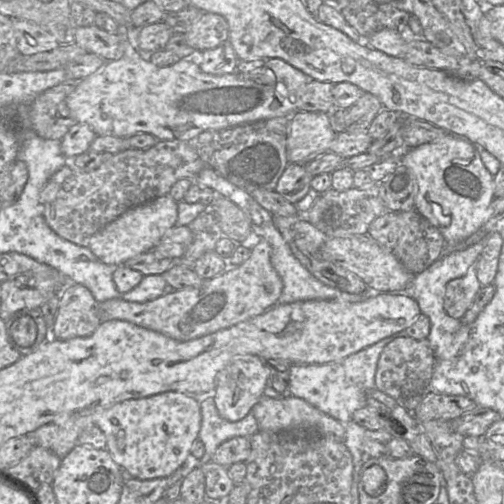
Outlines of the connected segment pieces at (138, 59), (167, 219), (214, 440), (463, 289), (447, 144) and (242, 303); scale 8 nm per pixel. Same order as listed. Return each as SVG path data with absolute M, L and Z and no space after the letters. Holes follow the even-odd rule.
M118 25L116 34L124 40L123 56L118 60L106 61L99 71L77 81L75 89L66 97L71 115L77 122L88 124L97 136L112 135L125 138L138 133L149 133L159 140L187 142L204 130L220 130L270 118L290 117L297 111L298 89L314 80L279 58L268 59L263 67L250 73L240 73L236 70L224 75L203 72L198 64L191 61L191 55L170 66L160 67L153 64L149 56L145 56L131 45L127 26ZM180 125L188 125L188 129L182 134L174 133L174 128Z
M168 194L150 202L132 207L95 233L89 249L103 263L111 266L123 265L127 260L152 250L163 235L176 225L178 202Z
M212 394L200 396L198 400L201 410L201 427L198 438L205 446L205 453L197 466L201 467L211 461L216 449L223 442L239 436L251 437L259 431L253 413L249 412L243 419L231 422L219 415Z
M476 260L463 277L447 283L444 309L454 319L461 320L463 318L482 287L477 278L477 264Z
M448 134L440 140L409 149L401 157L400 164L408 167L417 180L415 209L439 229L446 245L468 238L491 216L495 199L494 177L468 139Z
M253 239L251 255L241 265L229 266L223 273L211 279L203 279L199 286L191 286L175 290L169 294L143 303L129 302L113 298L99 303L101 321L125 320L140 327L160 332L178 341L188 341L202 337L218 330L231 327L239 322L248 320L264 313L278 304L282 293L283 282L271 264L271 246L264 239Z

